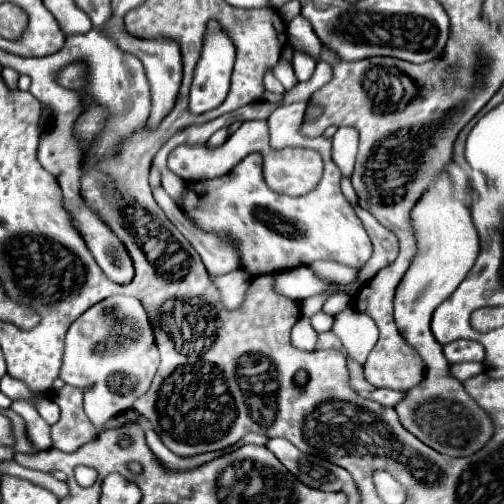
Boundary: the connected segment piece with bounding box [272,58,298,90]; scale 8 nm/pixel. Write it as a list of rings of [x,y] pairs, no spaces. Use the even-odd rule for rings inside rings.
[[[280,58],[278,64],[272,68],[272,72],[274,72],[274,76],[284,84],[286,90],[294,88],[296,82],[298,82],[298,80],[296,80],[296,74],[294,74],[294,68],[292,68],[292,64],[290,64],[290,60]]]

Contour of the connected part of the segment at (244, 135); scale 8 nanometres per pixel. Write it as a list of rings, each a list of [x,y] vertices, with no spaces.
[[[252,120],[244,122],[220,148],[210,150],[208,146],[178,146],[170,156],[168,156],[168,168],[184,178],[186,182],[200,182],[200,180],[212,180],[228,174],[240,160],[244,160],[252,152],[260,152],[262,146],[270,146],[270,136],[268,136],[268,124],[266,120]]]

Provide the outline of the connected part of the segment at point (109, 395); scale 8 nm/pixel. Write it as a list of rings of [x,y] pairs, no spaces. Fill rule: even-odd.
[[[102,300],[96,306],[88,308],[68,330],[64,346],[64,358],[60,368],[60,378],[66,384],[78,386],[84,390],[84,410],[90,422],[96,428],[104,428],[104,424],[126,410],[132,408],[132,404],[148,392],[154,374],[158,370],[160,354],[154,342],[154,330],[148,320],[148,314],[142,304],[112,304],[112,300]],[[116,330],[132,330],[130,336],[122,336]]]

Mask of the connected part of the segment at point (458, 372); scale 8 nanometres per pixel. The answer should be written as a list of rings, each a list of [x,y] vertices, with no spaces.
[[[454,364],[454,366],[450,366],[450,372],[452,372],[452,376],[456,376],[456,380],[464,382],[466,378],[484,372],[484,364]]]

